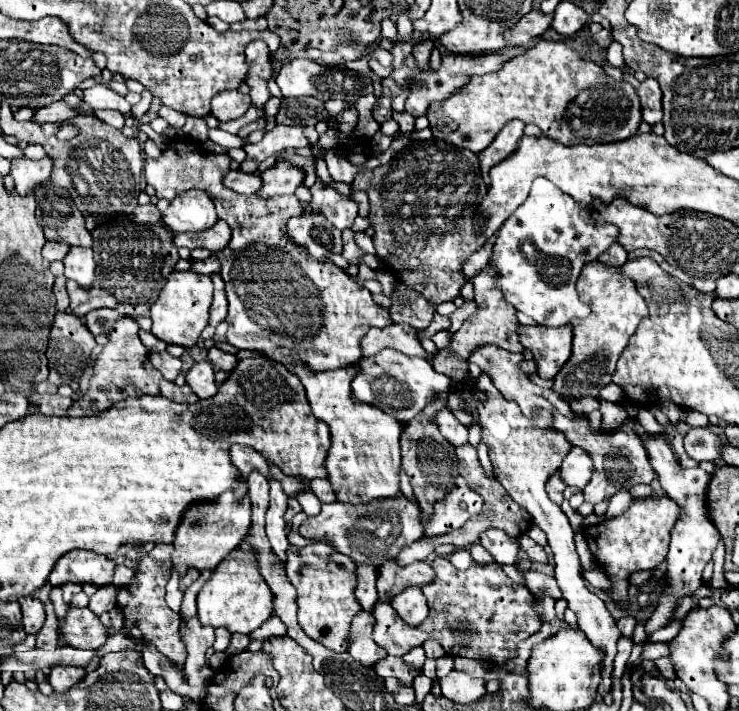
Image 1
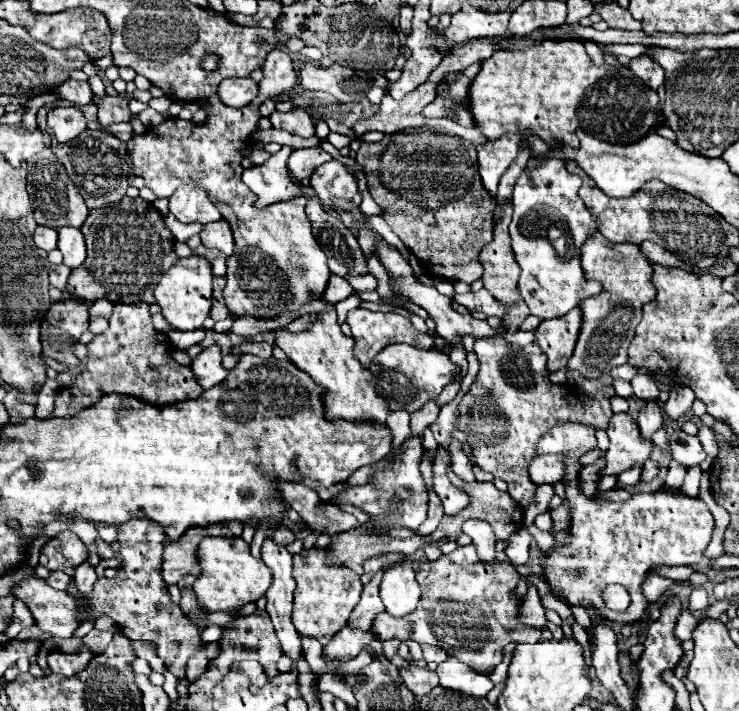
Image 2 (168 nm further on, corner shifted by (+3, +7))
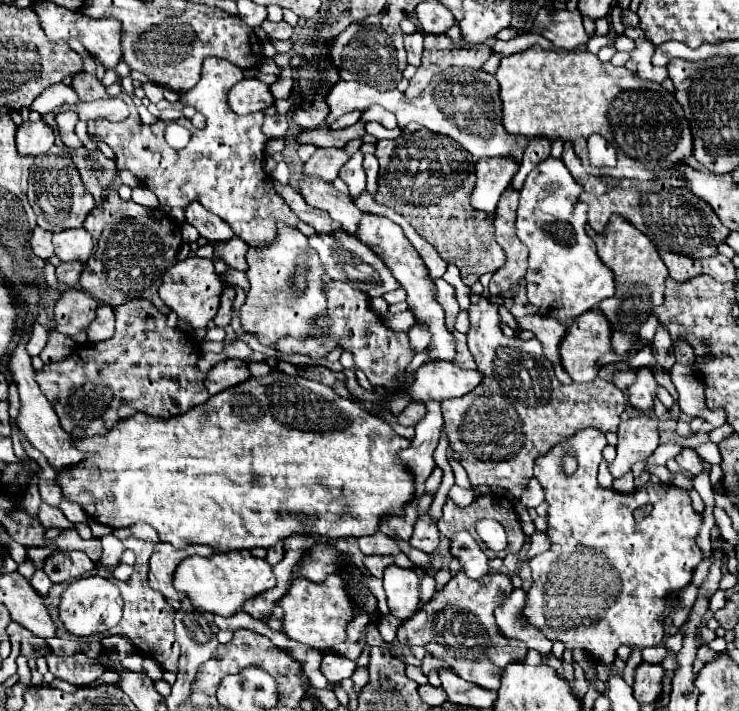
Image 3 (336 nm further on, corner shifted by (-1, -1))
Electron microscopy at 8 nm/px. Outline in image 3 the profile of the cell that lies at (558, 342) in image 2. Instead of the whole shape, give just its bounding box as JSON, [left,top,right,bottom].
[560,309,620,383]

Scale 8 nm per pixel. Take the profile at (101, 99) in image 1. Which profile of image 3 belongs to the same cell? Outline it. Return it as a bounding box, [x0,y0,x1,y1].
[30,83,80,115]

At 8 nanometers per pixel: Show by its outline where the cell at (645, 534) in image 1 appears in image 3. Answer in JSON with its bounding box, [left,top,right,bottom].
[524,429,704,665]

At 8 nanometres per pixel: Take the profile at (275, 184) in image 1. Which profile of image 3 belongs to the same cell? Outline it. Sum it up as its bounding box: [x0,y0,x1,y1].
[304,149,348,181]

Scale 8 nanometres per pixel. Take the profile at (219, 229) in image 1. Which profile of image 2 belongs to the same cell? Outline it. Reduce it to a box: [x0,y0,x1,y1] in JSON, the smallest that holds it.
[200,219,234,255]

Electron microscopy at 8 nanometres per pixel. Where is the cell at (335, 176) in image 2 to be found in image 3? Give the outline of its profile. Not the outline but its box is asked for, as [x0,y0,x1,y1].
[340,153,366,197]

